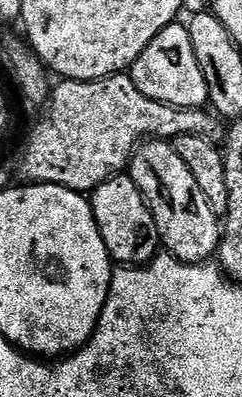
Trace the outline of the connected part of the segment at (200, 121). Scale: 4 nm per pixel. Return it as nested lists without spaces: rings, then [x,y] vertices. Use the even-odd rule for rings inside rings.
[[[125,73],[87,82],[59,81],[43,110],[22,158],[23,179],[79,192],[93,192],[104,180],[123,173],[143,140],[172,140],[185,134],[214,140],[224,130],[209,109],[176,108],[152,100]]]

